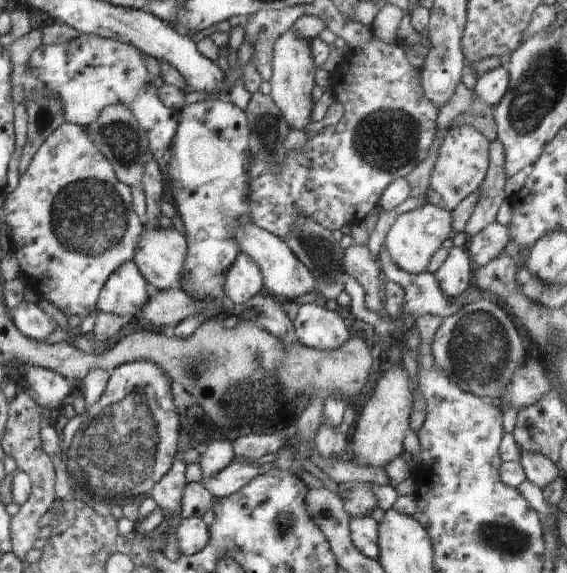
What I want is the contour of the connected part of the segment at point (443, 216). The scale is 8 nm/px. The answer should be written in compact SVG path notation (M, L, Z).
M426 204L397 217L390 231L386 233L386 251L396 267L410 274L420 274L427 271L427 267L434 253L450 240L452 230L452 213L440 207Z

